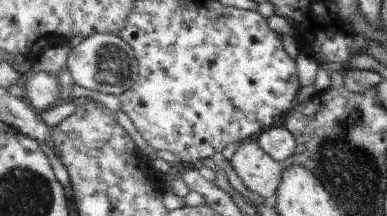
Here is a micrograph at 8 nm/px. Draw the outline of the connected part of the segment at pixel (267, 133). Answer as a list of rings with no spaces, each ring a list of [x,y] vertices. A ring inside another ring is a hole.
[[[283,124],[265,129],[256,140],[280,164],[295,155],[298,144],[296,137]]]

